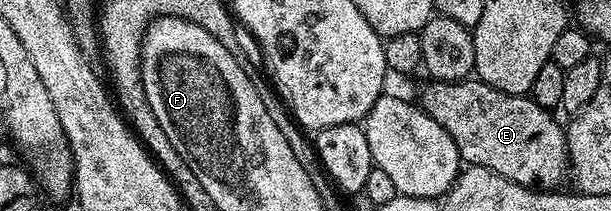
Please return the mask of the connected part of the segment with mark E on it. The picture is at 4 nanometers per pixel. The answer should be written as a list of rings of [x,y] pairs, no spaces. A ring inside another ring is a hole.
[[[477,77],[461,79],[459,83],[430,81],[427,84],[420,91],[420,106],[451,135],[463,164],[492,169],[492,173],[500,173],[500,177],[508,177],[508,181],[516,181],[525,187],[558,189],[563,186],[562,178],[567,178],[570,162],[570,155],[566,152],[566,132],[563,124],[558,124],[550,116],[553,114],[529,94],[504,93]]]

